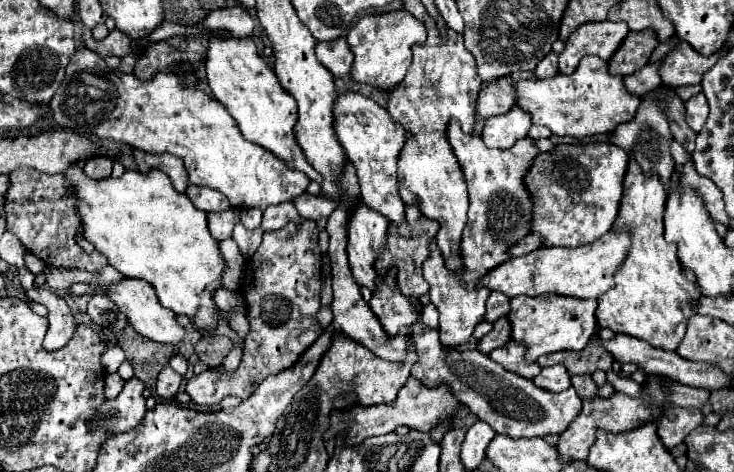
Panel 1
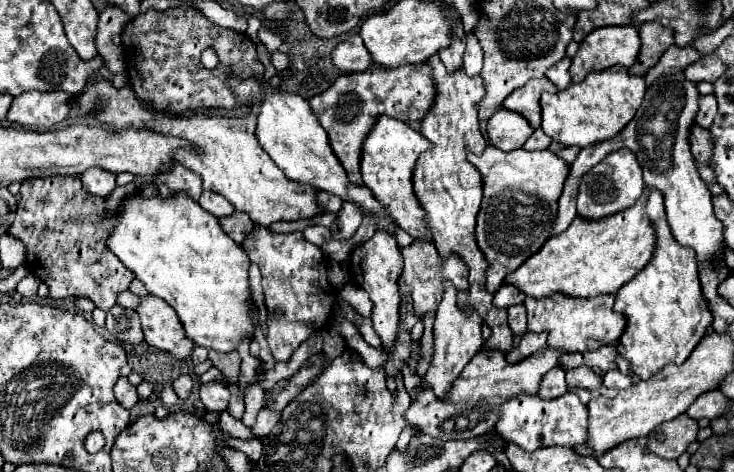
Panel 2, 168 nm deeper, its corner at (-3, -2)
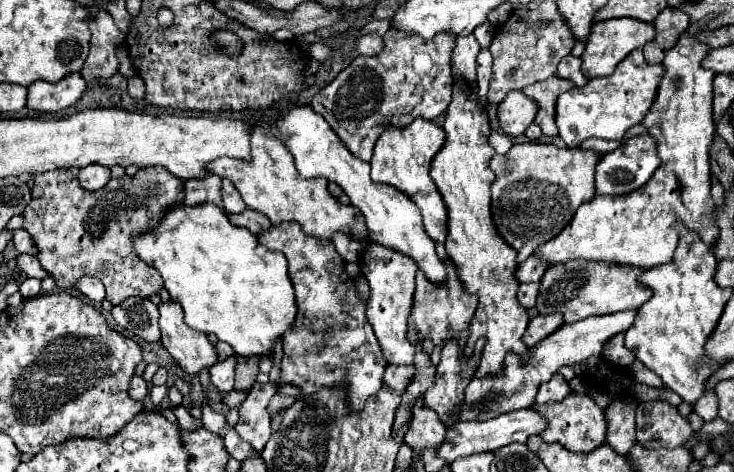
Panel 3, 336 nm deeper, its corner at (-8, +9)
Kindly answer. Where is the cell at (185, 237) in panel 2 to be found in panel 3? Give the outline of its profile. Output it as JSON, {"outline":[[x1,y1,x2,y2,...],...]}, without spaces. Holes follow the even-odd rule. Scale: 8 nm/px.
{"outline":[[214,203,172,207,152,229,134,235,132,245,134,253,162,275,164,289,186,313,186,325,206,335,214,333,220,341,228,343,236,355,270,355,274,341,294,323,296,301,286,257,278,251,268,251,248,229,232,225,226,213]]}

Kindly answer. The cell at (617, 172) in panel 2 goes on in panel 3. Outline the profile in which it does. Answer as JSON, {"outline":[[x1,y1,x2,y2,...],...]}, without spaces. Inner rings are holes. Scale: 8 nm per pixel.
{"outline":[[638,135,628,139,622,147,618,147,612,153,606,153,600,157,596,167,596,193,598,195,626,195,636,189,640,189,656,171,660,165,656,155,656,145,650,135]]}

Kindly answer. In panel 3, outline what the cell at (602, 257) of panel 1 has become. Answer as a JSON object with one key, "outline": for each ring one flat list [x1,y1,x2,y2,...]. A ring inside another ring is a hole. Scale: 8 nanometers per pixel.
{"outline":[[666,163,654,171,642,189,636,189,628,195,596,195,594,199,582,203,574,213,574,219,554,239,542,243,532,255,542,259,546,267,560,265,570,259,584,259,650,269,654,265,672,261,674,247,678,243,678,227,674,215,688,229,698,229,704,243,712,245,716,241,718,227,714,223,714,215,699,219,691,217,680,201,672,165]]}

